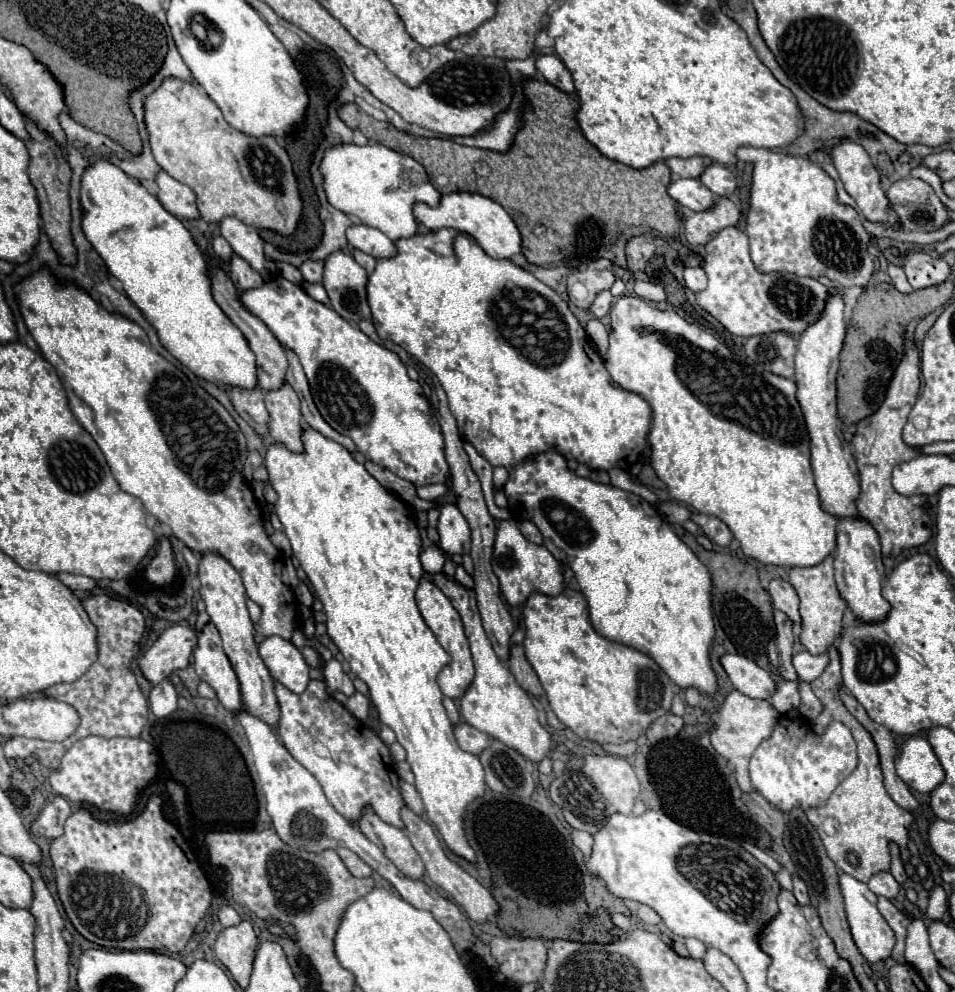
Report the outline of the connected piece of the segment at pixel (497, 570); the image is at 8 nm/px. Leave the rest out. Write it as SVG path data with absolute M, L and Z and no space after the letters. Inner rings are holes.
M504 520L498 524L494 552L492 552L492 570L498 576L502 596L510 606L524 604L532 592L540 592L544 596L556 596L564 590L564 576L560 562L544 546L528 542L518 530L514 520Z

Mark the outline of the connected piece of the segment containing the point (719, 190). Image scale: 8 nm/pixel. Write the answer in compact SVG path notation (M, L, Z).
M712 164L706 168L706 172L700 176L700 182L710 188L716 196L730 196L736 192L736 176L732 174L730 168L722 164Z

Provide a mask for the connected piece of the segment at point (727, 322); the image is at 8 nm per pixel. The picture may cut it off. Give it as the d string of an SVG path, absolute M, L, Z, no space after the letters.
M724 228L706 244L704 272L708 274L708 288L696 294L696 302L712 314L734 336L756 336L770 332L788 332L800 336L824 312L830 296L828 288L814 278L800 278L794 274L762 274L750 260L748 236L738 228Z

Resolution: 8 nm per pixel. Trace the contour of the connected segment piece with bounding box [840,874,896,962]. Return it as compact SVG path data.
M840 874L840 888L844 894L848 924L852 928L852 936L854 936L854 942L856 942L860 954L868 962L888 960L892 954L892 948L896 944L896 936L894 936L894 930L888 926L888 922L884 920L884 916L876 908L876 894L870 892L870 888L864 882L860 882L848 874Z

